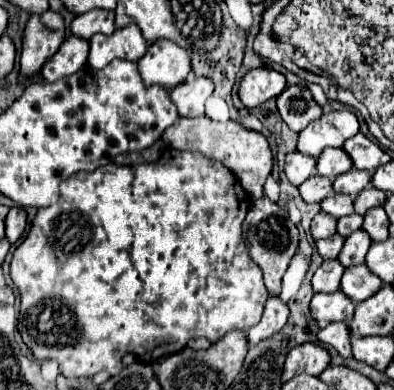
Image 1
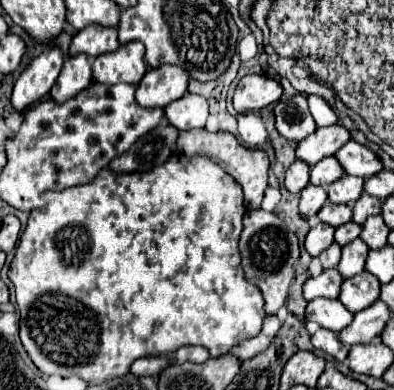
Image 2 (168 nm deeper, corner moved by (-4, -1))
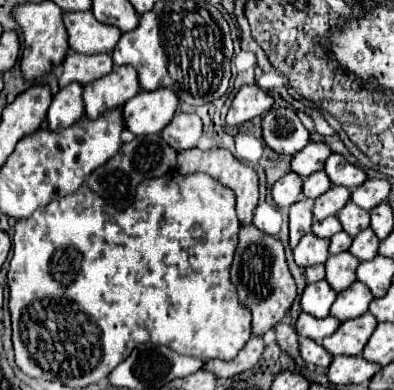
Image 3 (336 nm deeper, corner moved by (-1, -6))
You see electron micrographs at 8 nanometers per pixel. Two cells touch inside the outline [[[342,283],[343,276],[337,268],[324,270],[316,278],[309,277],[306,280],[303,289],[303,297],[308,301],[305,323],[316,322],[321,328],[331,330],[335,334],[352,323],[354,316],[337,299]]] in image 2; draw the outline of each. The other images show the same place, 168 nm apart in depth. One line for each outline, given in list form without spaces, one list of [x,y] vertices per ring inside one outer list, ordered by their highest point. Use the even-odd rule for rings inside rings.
[[[337,268],[324,270],[319,276],[309,277],[304,284],[304,295],[306,301],[314,301],[316,298],[337,299],[340,295],[343,276]]]
[[[316,298],[308,302],[305,312],[305,323],[316,322],[321,328],[335,334],[341,332],[354,319],[352,313],[338,299]]]

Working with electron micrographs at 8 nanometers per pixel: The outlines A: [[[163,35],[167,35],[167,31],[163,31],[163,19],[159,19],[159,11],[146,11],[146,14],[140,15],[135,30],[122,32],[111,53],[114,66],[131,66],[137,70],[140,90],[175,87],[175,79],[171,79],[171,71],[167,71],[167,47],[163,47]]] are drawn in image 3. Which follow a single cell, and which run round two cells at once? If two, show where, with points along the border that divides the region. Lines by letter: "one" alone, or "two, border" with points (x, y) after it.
A: one

